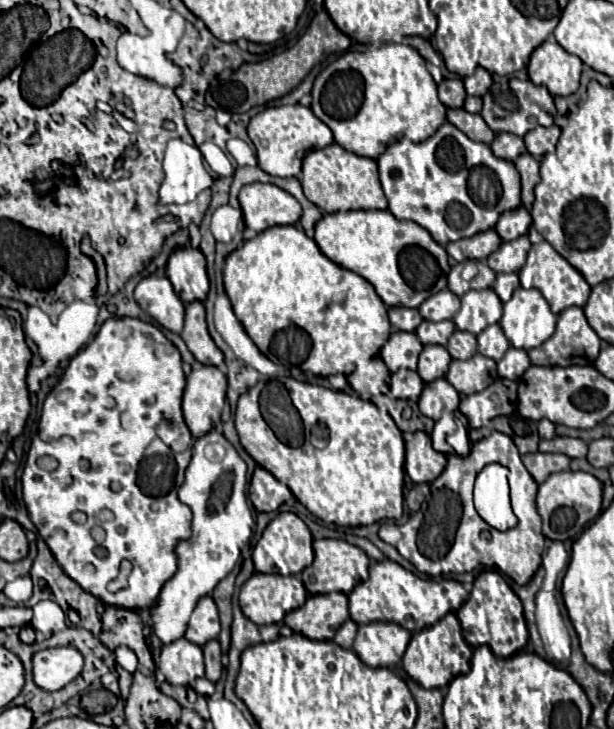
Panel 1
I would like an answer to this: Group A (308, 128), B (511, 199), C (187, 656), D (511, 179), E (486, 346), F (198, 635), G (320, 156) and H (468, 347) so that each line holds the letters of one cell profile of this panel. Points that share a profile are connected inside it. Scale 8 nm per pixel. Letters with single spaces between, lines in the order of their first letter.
A
B D
C
E
F
G
H

